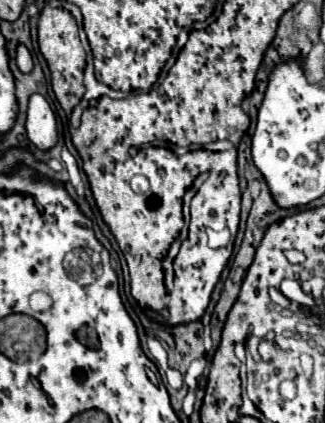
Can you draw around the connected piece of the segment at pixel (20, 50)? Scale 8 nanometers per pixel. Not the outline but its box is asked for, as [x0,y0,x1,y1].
[17,45,34,73]

